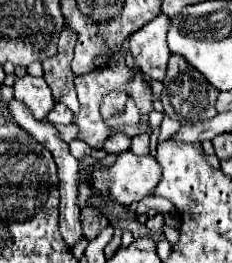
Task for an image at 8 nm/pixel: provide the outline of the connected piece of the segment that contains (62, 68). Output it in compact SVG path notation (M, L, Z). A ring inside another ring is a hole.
M65 28L59 36L57 56L43 60L43 70L45 70L45 82L49 84L55 102L67 104L77 114L79 102L77 102L77 94L75 94L75 88L73 88L75 74L71 72L75 40L77 40L75 32L71 28Z

